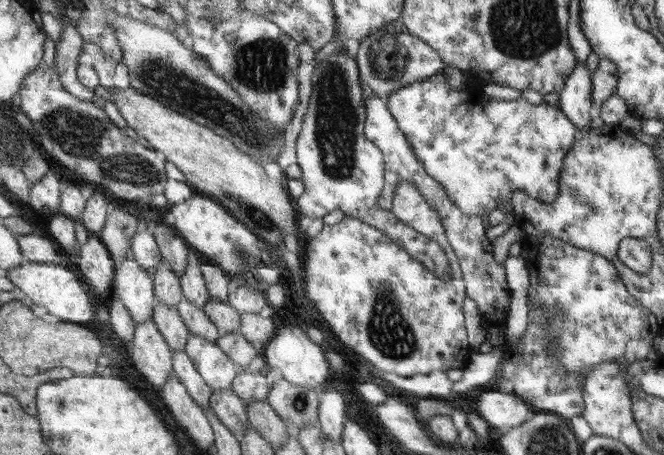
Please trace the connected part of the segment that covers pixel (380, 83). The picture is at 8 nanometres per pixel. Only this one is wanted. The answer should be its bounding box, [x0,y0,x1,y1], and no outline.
[355,32,447,98]

